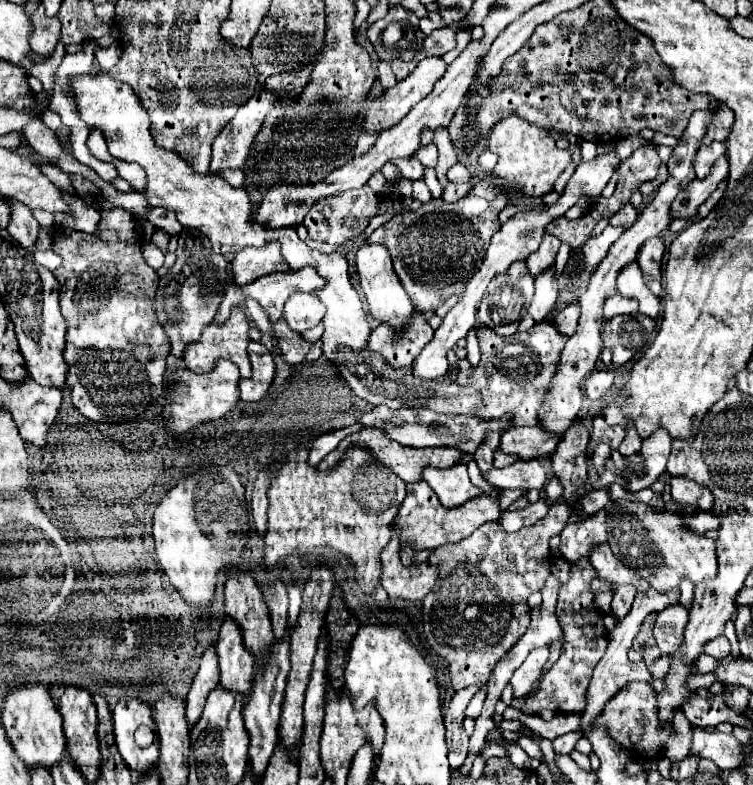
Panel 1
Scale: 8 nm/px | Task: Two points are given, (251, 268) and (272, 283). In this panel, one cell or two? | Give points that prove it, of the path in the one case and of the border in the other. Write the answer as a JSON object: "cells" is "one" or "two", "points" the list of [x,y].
{"cells":"two","points":[[230,283],[239,288],[247,287],[261,276],[288,271]]}

